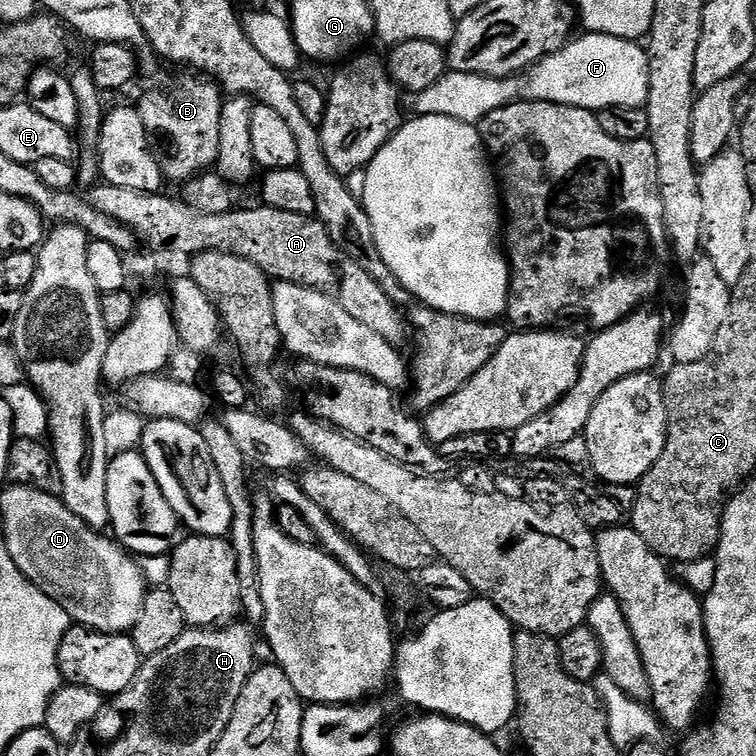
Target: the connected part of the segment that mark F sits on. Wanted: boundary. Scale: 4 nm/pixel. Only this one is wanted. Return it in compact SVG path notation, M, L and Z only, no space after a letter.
M589 32L569 39L568 43L554 54L542 57L538 63L519 72L517 76L506 78L494 78L482 74L466 74L465 72L447 71L444 76L430 86L430 90L422 90L415 93L416 116L445 116L454 118L458 122L479 125L486 114L498 110L507 104L513 104L519 100L545 100L555 104L566 106L578 106L579 108L613 108L614 106L630 106L631 108L644 108L648 102L648 53L635 40L623 40L606 34Z

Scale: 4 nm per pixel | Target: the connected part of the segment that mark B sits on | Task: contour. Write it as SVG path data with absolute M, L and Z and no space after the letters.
M200 74L184 75L188 76L176 76L173 80L162 81L157 88L146 89L144 97L138 101L142 122L158 149L160 169L169 181L180 180L179 182L187 182L215 165L219 154L219 123L226 101L220 85L211 79Z

